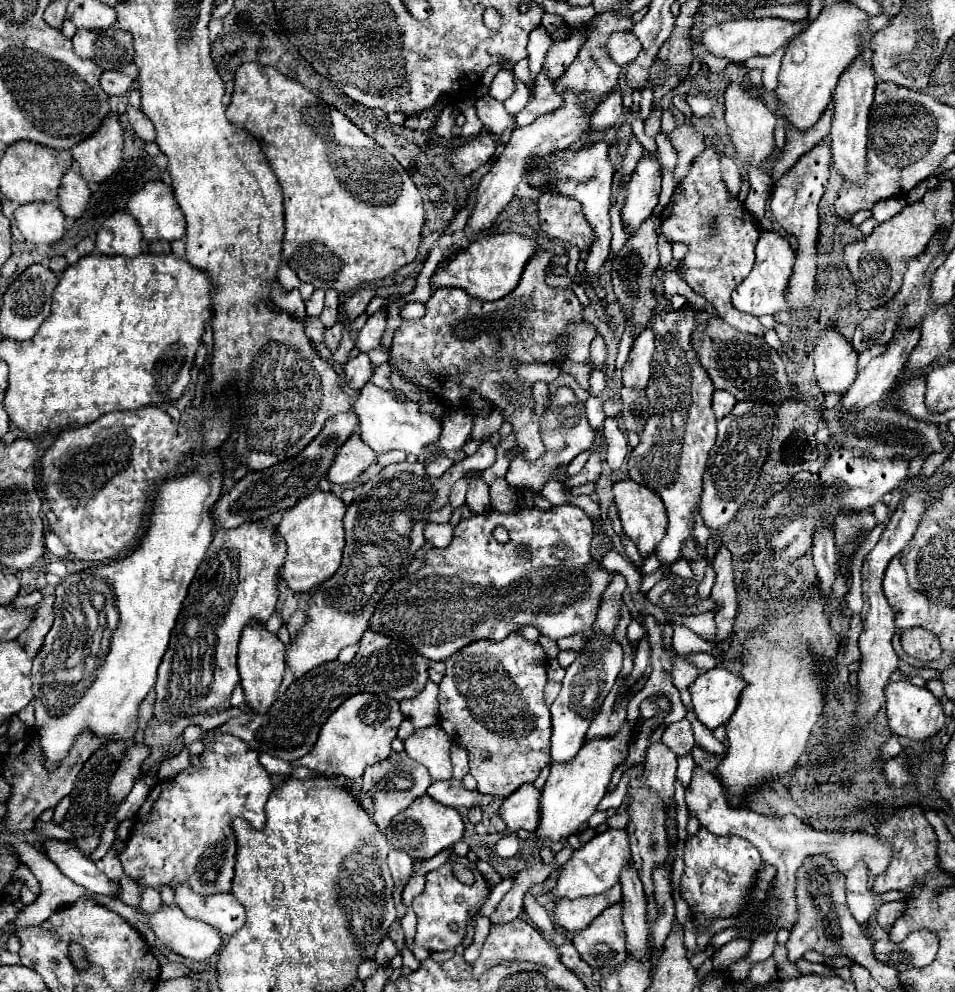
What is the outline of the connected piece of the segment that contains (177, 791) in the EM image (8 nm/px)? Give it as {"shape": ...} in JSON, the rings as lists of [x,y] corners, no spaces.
{"shape":[[[218,734],[204,744],[204,752],[200,754],[200,768],[188,766],[172,780],[162,780],[150,790],[146,802],[138,810],[128,844],[118,854],[124,872],[138,884],[148,884],[154,888],[160,888],[162,884],[176,888],[176,884],[188,882],[192,890],[206,896],[216,892],[230,892],[236,854],[236,836],[230,822],[232,818],[246,818],[254,828],[262,828],[266,824],[264,804],[272,790],[270,776],[258,762],[258,752],[232,734]]]}

